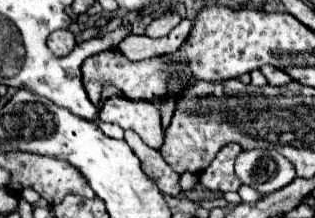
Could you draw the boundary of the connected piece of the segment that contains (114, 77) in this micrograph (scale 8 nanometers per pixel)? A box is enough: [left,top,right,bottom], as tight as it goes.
[81,49,168,105]

